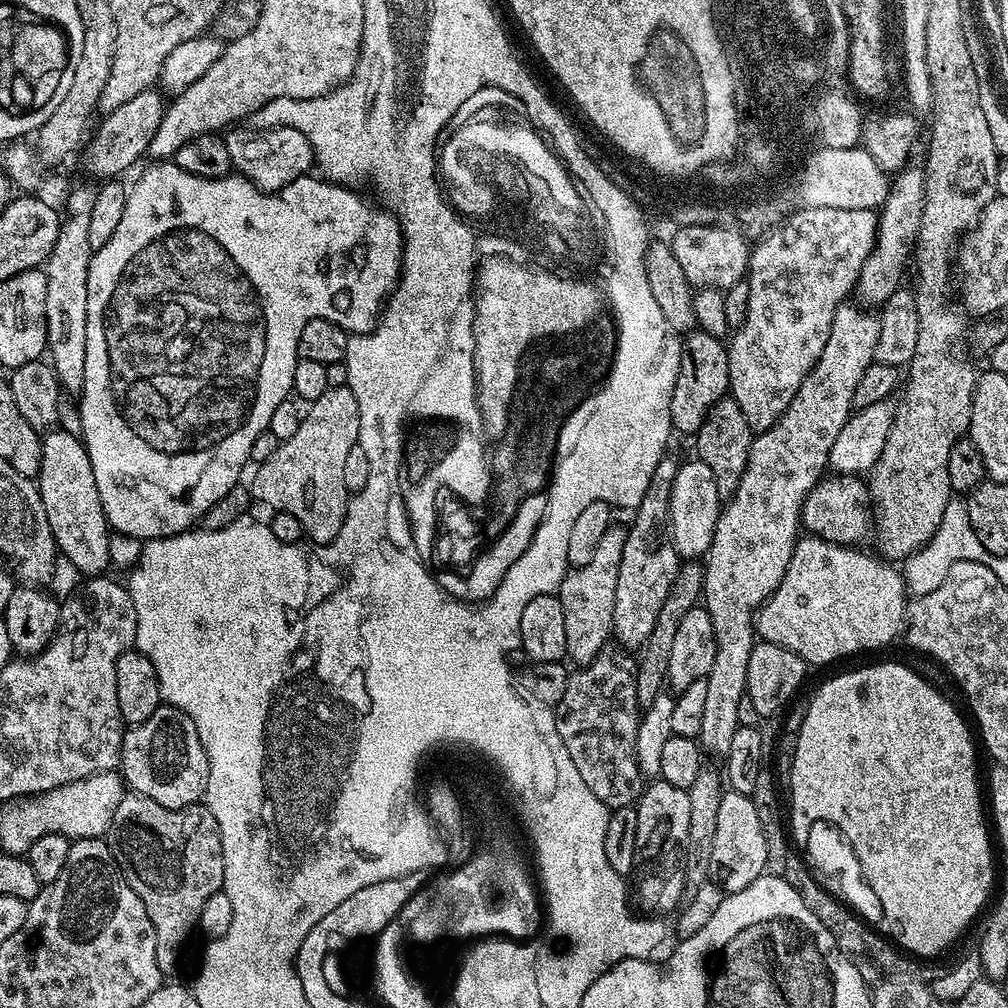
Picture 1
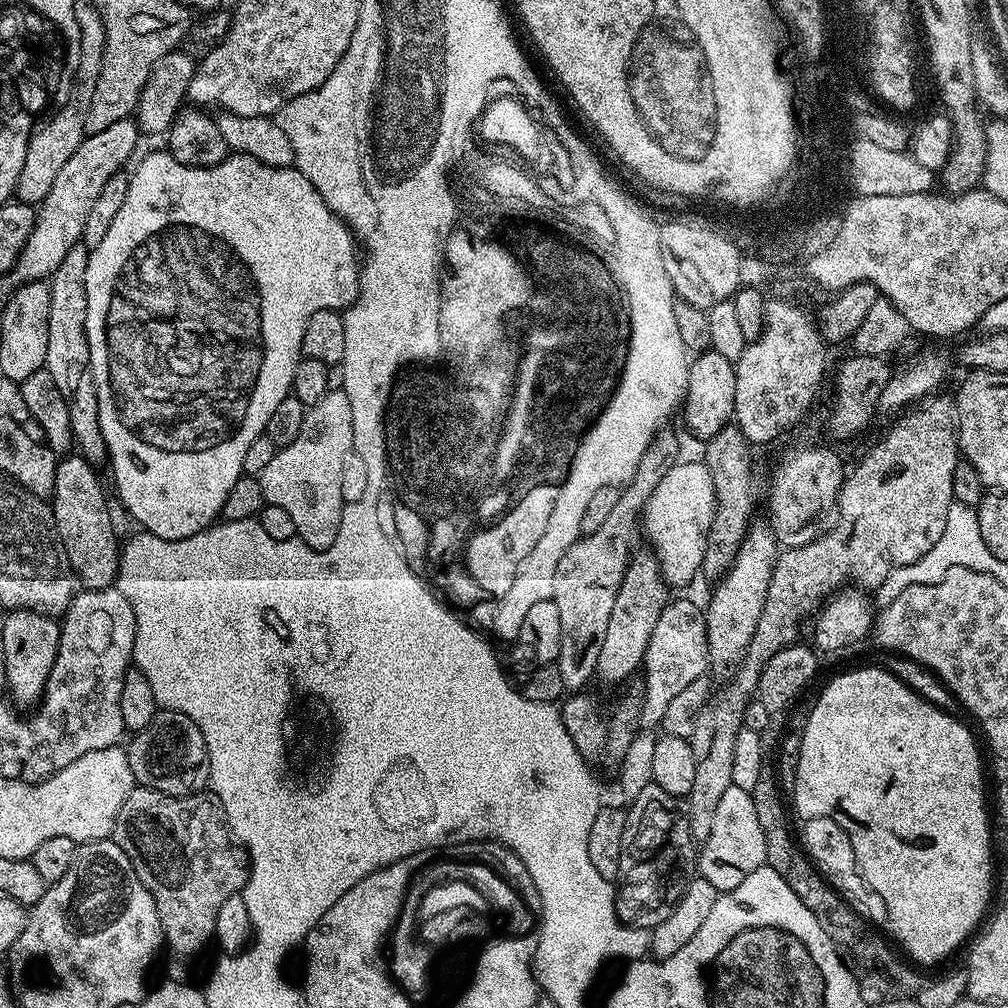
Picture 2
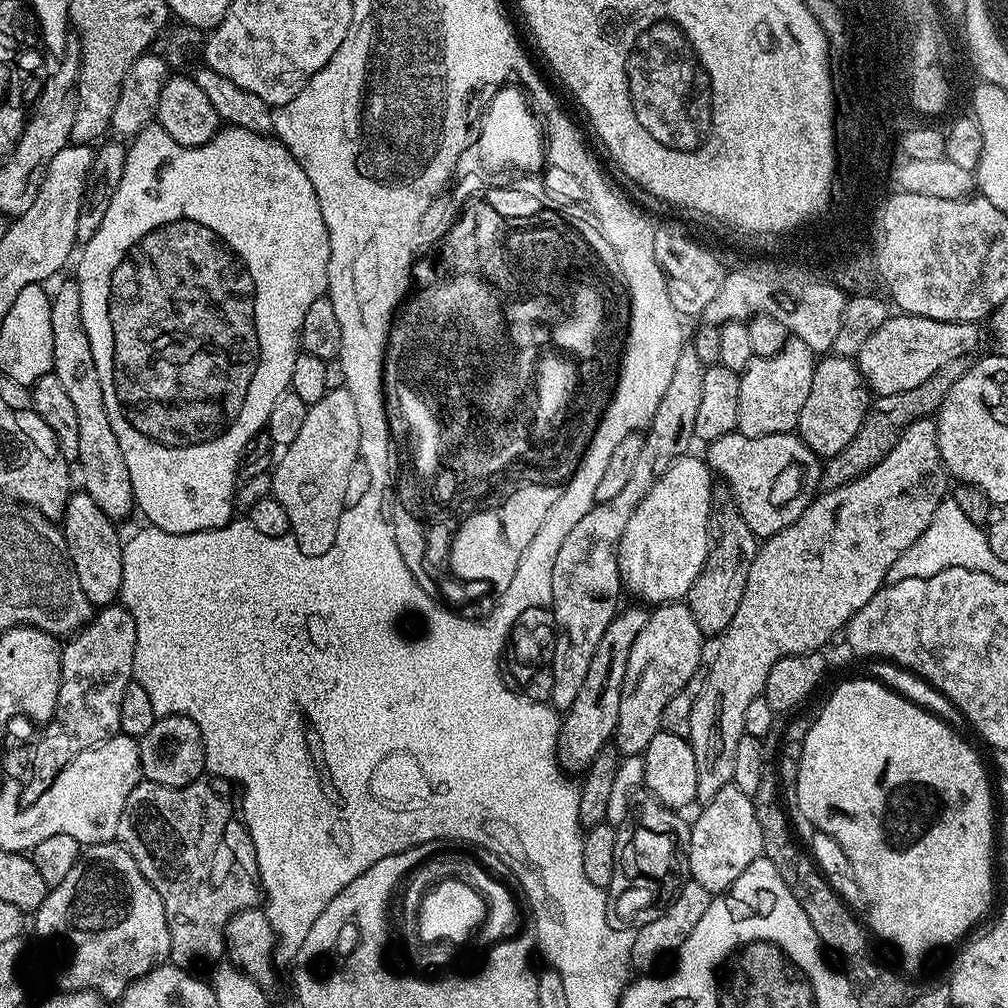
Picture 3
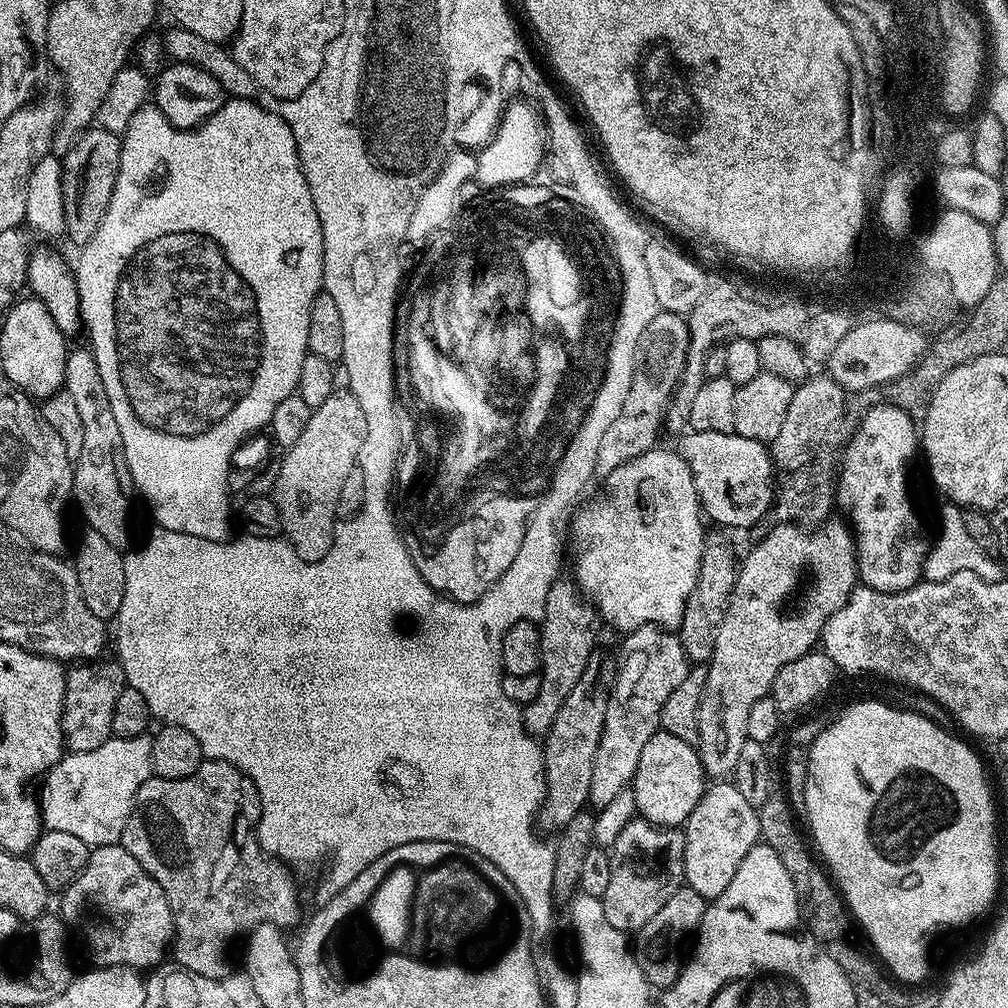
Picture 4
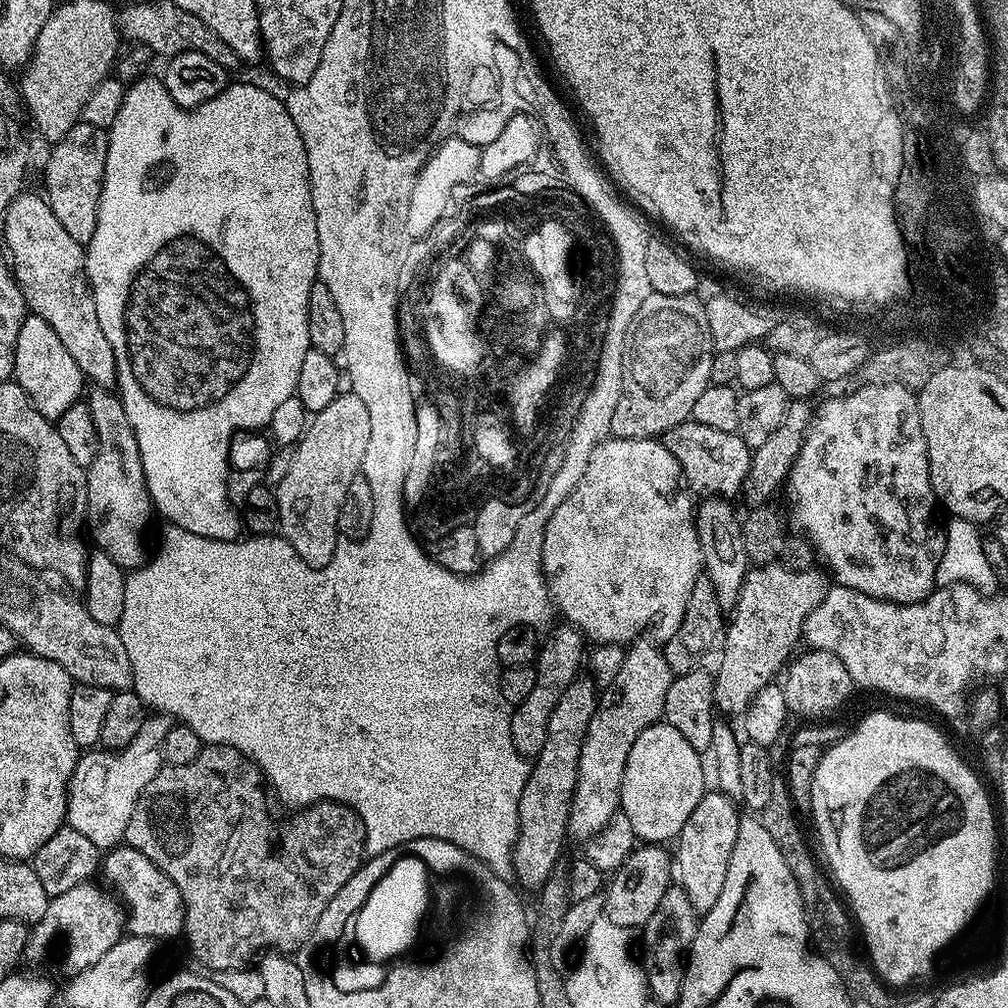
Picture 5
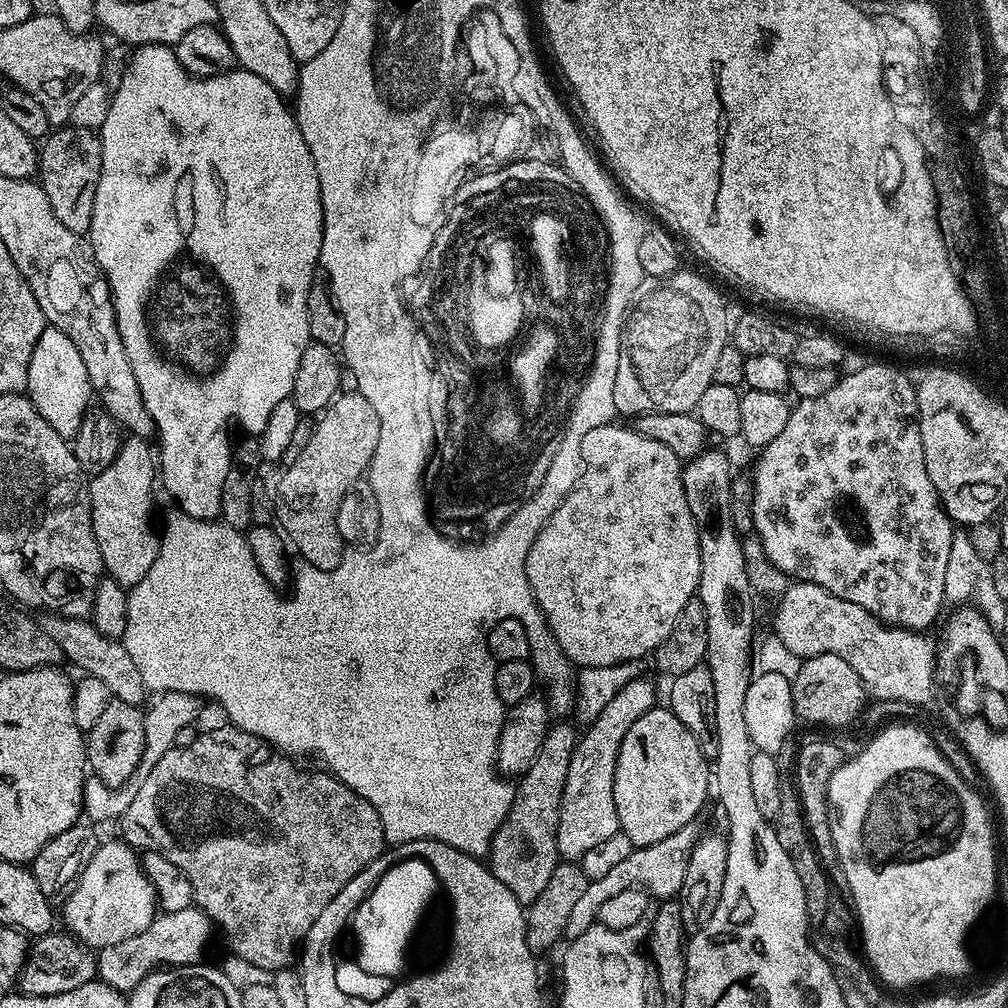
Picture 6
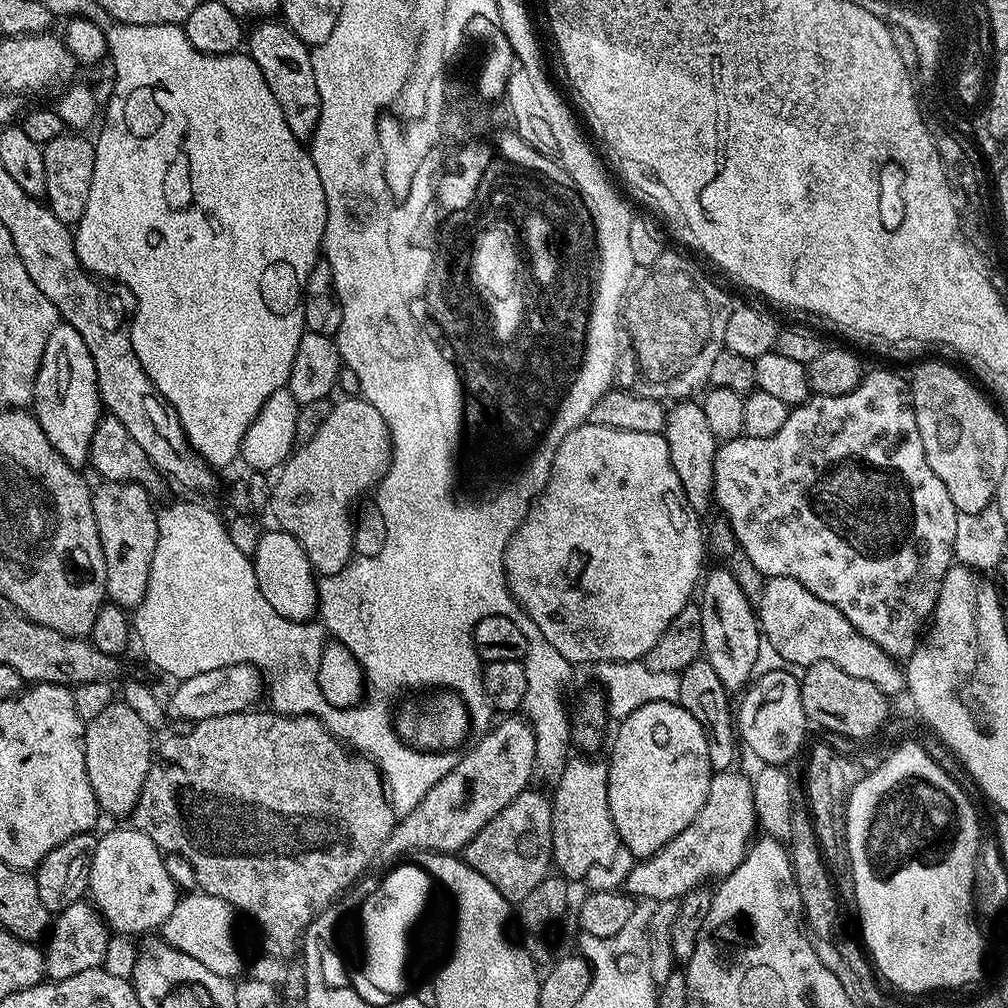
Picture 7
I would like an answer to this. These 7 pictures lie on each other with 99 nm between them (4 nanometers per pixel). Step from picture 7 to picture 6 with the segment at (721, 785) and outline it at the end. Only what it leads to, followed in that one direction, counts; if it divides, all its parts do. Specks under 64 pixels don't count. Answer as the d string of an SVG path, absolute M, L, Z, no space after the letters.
M693 822L682 826L678 834L670 834L670 838L662 838L662 842L654 842L645 848L633 847L632 853L622 862L617 862L607 874L602 874L602 878L589 880L586 891L579 896L578 903L572 907L570 922L566 922L565 937L573 941L585 935L590 925L597 923L602 905L609 898L614 898L614 894L622 894L622 890L640 888L652 898L675 897L684 884L688 859L702 836L698 825L699 823Z

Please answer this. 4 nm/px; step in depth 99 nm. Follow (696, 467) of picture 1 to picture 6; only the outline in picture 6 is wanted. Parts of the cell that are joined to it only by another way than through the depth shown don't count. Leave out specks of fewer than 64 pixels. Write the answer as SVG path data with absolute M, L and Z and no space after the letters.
M613 422L598 426L598 430L590 430L590 434L582 438L580 463L582 471L575 489L565 496L563 502L554 510L554 514L550 514L538 538L534 538L534 546L530 546L530 554L526 554L526 578L544 615L548 630L552 632L565 658L573 665L580 668L597 668L640 662L647 652L648 655L655 653L657 646L666 638L666 634L674 630L674 622L678 622L678 614L682 614L686 602L694 599L700 587L698 530L690 514L690 506L686 506L686 494L682 490L680 477L682 461L674 454L674 450L670 450L670 446L662 446L662 442L654 442L654 438L646 438L638 434L635 427L623 428L619 422Z

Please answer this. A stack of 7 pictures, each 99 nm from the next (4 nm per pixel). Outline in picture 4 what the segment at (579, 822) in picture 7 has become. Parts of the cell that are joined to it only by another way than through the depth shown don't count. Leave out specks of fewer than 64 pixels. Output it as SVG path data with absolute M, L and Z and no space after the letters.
M647 624L627 633L618 656L620 661L610 702L606 706L606 722L602 726L598 752L594 754L594 770L590 770L588 804L596 810L631 785L638 770L638 758L642 758L642 749L656 732L661 731L662 702L670 698L670 693L681 684L682 678L686 678L690 667L679 635L659 624Z

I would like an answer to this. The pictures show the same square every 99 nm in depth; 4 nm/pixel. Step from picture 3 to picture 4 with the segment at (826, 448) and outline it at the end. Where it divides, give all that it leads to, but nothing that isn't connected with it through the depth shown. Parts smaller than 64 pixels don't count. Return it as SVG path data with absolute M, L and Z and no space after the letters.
M809 375L803 382L795 385L790 398L790 410L786 410L786 419L778 438L770 441L770 451L777 469L791 470L813 463L817 459L816 451L824 444L824 439L832 432L832 427L844 416L846 393L831 376Z

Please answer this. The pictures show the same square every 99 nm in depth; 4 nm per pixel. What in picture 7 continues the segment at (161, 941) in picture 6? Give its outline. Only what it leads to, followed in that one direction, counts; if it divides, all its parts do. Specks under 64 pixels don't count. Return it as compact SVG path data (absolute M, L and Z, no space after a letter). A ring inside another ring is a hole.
M199 890L189 891L177 899L170 918L162 926L162 938L171 948L182 950L182 954L190 954L198 958L206 970L214 970L214 974L236 978L241 975L244 960L240 957L240 948L232 937L236 928L238 913L231 904L222 898L214 898ZM237 975L237 976L236 976Z

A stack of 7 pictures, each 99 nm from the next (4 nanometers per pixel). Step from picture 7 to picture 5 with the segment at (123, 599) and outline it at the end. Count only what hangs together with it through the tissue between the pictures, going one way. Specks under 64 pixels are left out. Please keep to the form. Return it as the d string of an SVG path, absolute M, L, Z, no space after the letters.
M98 387L91 391L87 393L86 403L90 418L94 418L96 453L94 462L86 470L86 532L91 543L96 543L99 551L110 554L120 568L143 568L150 559L148 523L154 517L154 509L142 470L138 440L134 438L134 426L130 426L130 418L126 418L126 410L115 391Z

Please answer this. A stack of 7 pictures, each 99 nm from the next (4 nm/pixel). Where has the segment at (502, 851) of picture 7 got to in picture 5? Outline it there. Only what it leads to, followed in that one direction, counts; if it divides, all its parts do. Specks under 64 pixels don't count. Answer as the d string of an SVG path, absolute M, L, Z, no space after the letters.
M581 675L562 694L558 706L554 706L554 714L550 714L550 726L546 726L546 746L534 757L528 773L528 781L522 790L522 802L518 802L518 834L516 844L512 848L512 868L514 878L520 882L519 887L538 890L557 871L560 851L564 848L564 840L568 836L568 819L570 806L574 798L574 786L578 782L578 754L582 754L582 742L586 738L586 730L590 727L590 718L594 718L594 710L598 699L598 685L591 675Z

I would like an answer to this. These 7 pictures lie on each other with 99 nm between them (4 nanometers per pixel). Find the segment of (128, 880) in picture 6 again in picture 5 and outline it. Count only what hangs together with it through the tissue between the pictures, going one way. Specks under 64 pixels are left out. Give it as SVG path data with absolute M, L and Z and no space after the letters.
M92 882L79 884L74 890L66 890L66 894L51 897L46 914L42 914L34 926L35 935L36 932L40 935L41 946L56 952L68 978L94 966L94 962L98 962L98 958L102 958L102 954L117 944L126 932L126 912L119 899L94 885Z

